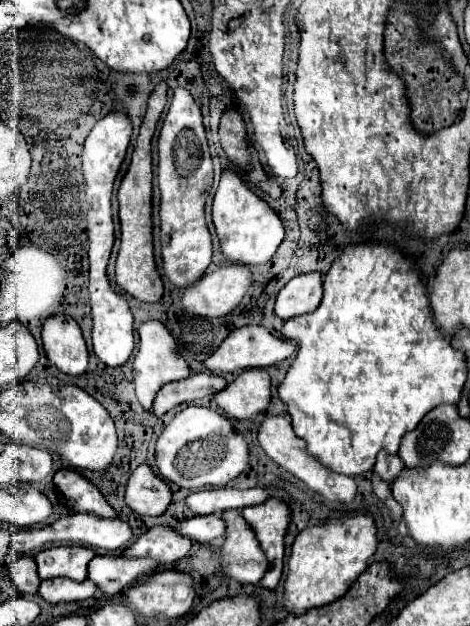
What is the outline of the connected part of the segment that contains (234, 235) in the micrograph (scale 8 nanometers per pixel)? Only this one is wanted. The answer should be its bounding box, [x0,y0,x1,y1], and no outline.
[213,171,283,263]

